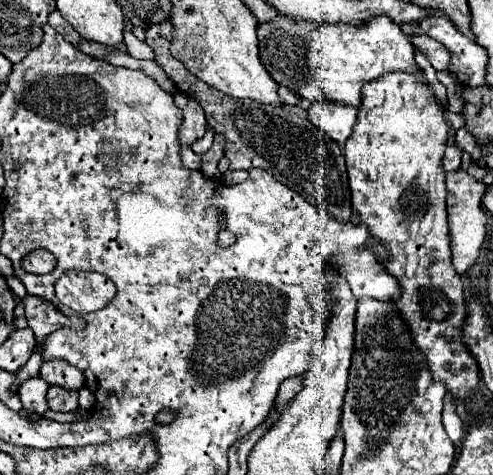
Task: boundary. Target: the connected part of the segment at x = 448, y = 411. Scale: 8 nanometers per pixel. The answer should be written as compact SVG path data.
M450 395L444 397L444 417L442 417L444 429L450 435L450 439L454 441L454 445L460 445L460 441L464 439L464 421L456 415L456 403Z

